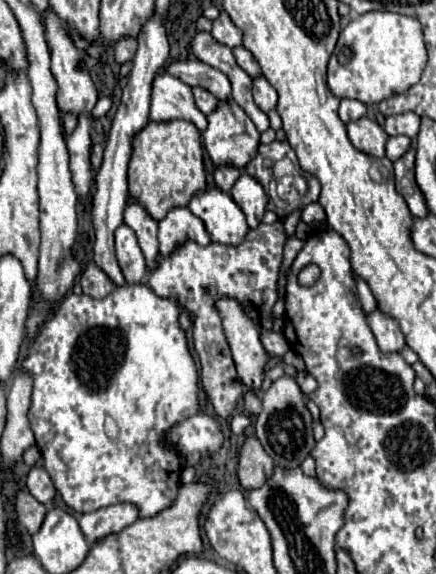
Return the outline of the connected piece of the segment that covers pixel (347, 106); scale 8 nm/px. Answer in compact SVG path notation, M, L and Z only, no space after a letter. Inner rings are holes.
M341 100L341 108L339 108L339 118L343 124L361 120L367 116L367 108L363 102L357 100Z

